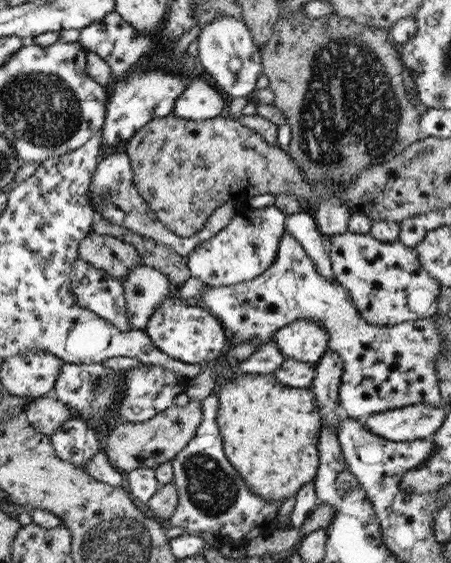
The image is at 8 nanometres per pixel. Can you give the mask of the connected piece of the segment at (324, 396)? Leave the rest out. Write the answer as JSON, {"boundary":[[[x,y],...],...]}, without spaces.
{"boundary":[[[325,352],[322,360],[320,360],[315,369],[316,373],[310,390],[314,393],[318,406],[320,407],[322,424],[326,422],[326,424],[334,426],[337,434],[339,422],[343,418],[343,412],[339,402],[339,386],[343,373],[342,358],[338,358],[338,354],[334,354],[334,352]]]}

